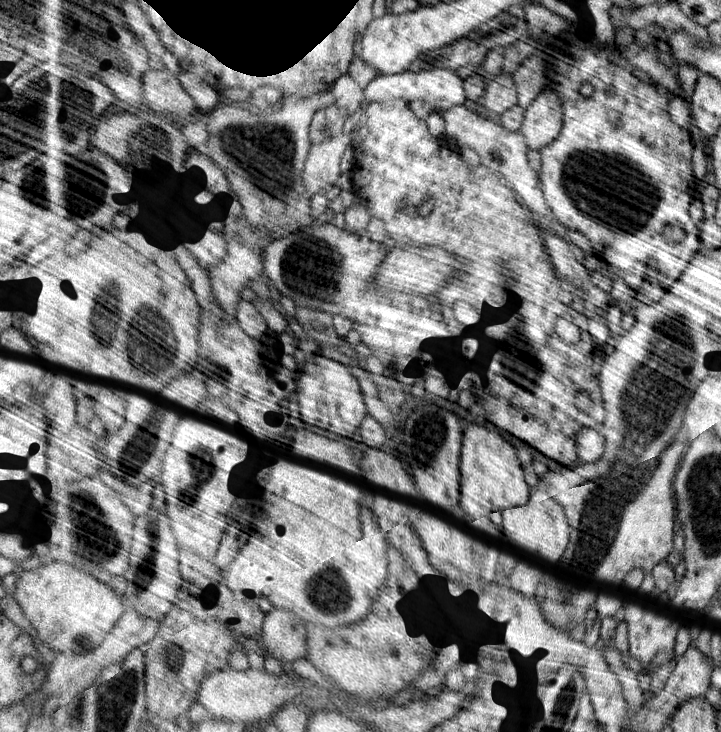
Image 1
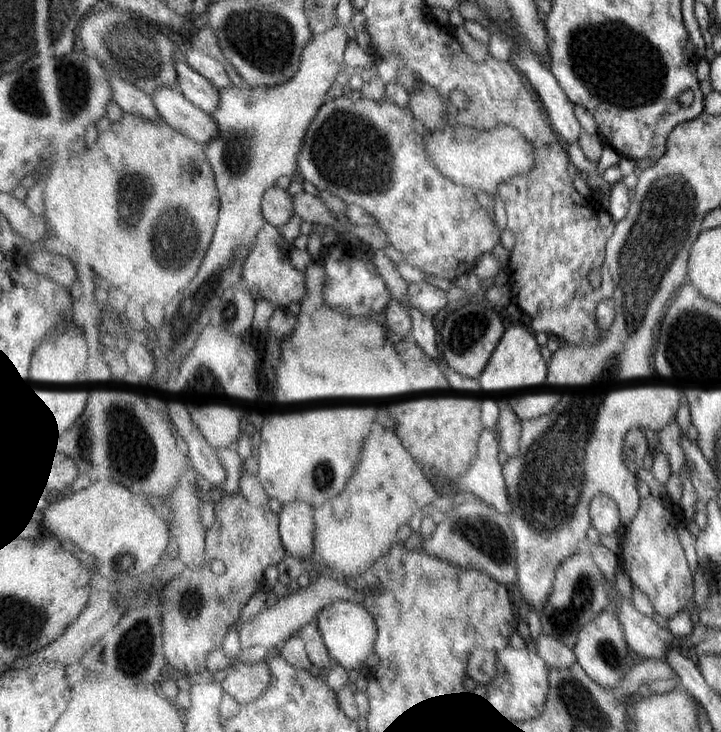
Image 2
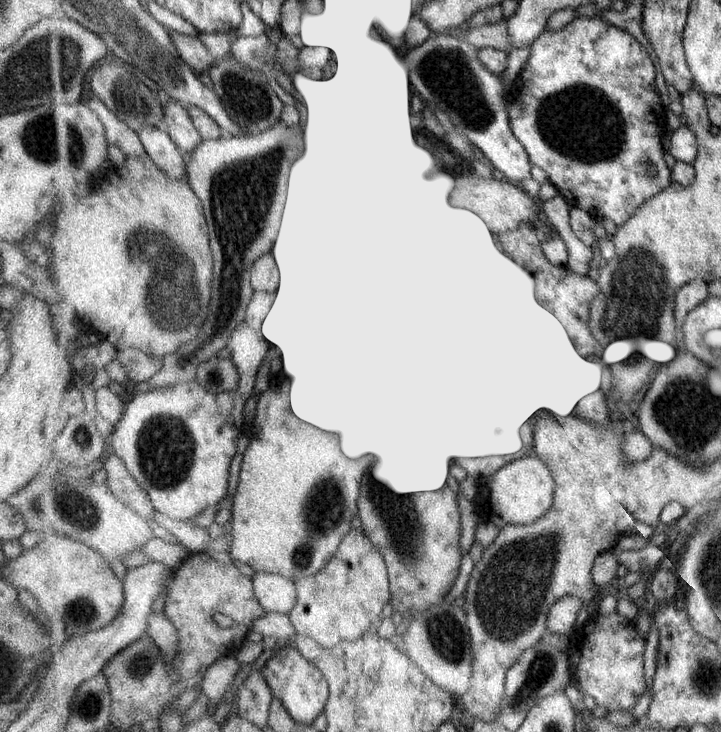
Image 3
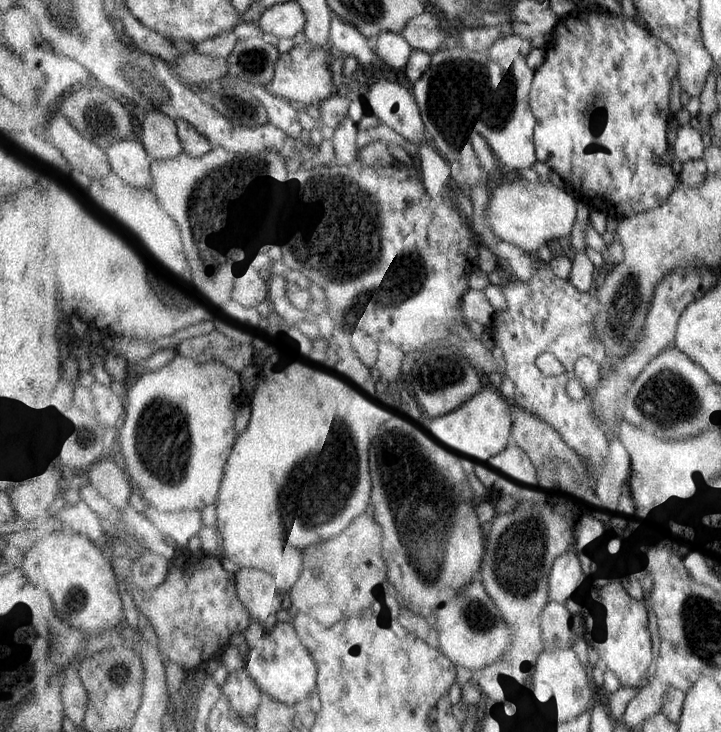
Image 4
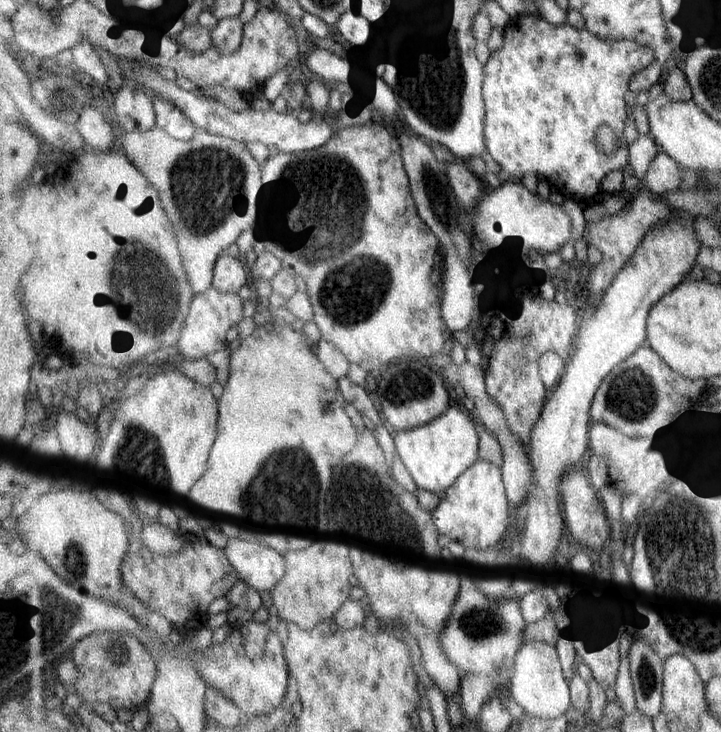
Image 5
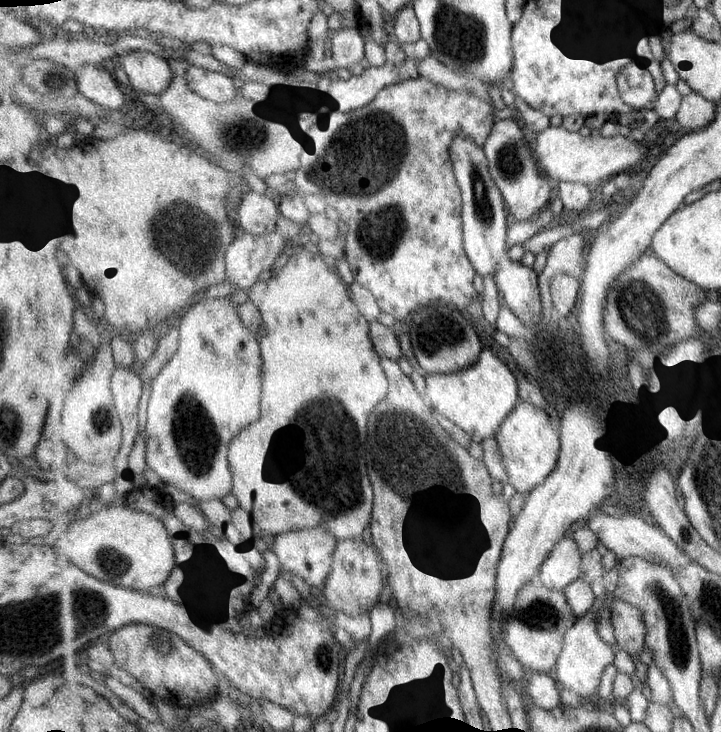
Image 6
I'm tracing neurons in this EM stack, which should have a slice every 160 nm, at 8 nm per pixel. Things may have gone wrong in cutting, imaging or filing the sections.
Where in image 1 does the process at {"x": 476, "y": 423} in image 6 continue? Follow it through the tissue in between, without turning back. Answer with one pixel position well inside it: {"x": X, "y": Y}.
{"x": 492, "y": 475}

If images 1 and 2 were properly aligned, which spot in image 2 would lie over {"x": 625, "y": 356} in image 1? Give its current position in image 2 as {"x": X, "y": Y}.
{"x": 623, "y": 219}

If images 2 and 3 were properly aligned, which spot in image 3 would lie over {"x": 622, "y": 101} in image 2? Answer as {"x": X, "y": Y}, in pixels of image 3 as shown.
{"x": 582, "y": 160}

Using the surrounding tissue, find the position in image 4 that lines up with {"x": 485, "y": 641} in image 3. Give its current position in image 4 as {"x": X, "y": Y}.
{"x": 497, "y": 609}

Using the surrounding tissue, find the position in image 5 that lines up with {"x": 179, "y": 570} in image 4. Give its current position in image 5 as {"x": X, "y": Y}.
{"x": 167, "y": 540}

